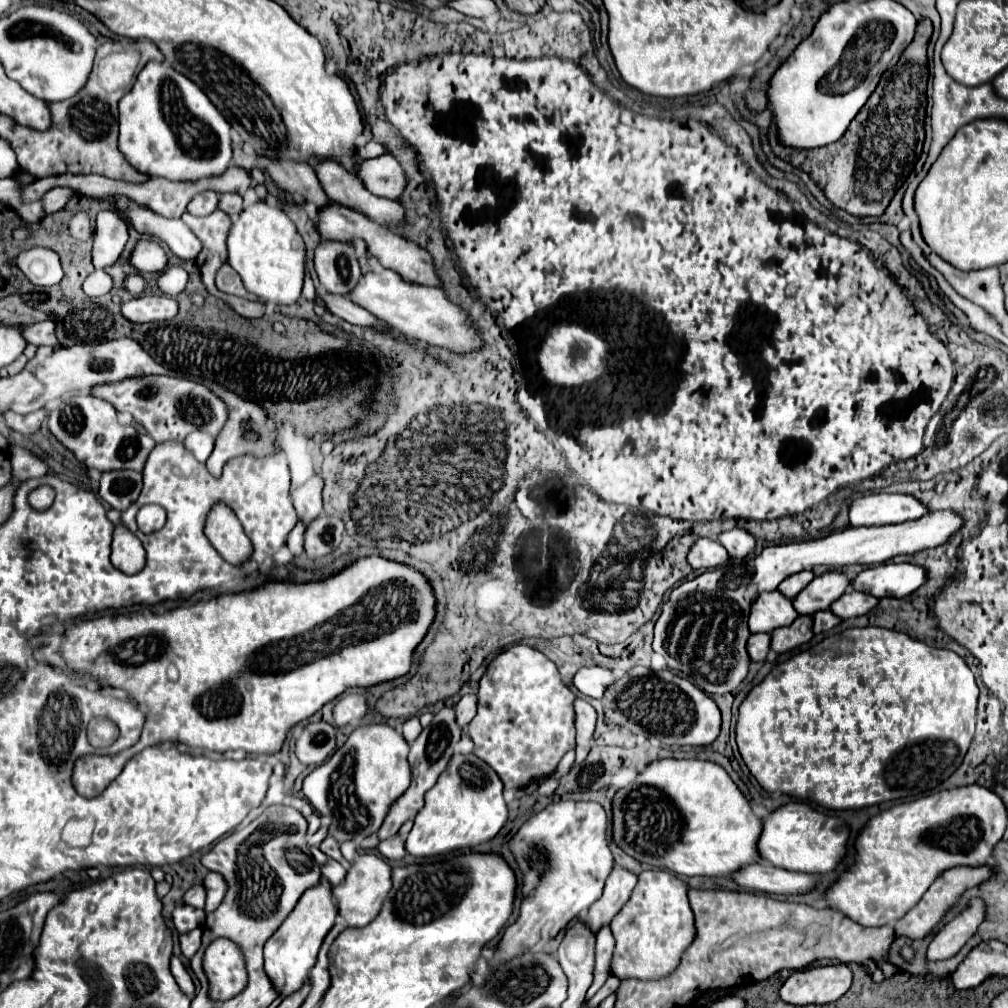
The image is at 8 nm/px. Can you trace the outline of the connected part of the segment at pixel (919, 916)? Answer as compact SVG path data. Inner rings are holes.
M988 864L978 866L978 868L974 868L974 866L954 866L954 868L948 868L942 876L938 876L938 880L934 880L934 884L930 886L928 894L924 894L922 900L914 908L910 908L910 912L906 912L906 916L902 916L894 924L894 934L896 936L914 938L914 940L916 938L926 938L934 930L934 926L944 920L946 912L960 900L960 896L966 890L970 890L970 888L986 882L990 876L992 876L992 866L988 866ZM942 910L946 910L946 912L942 912Z

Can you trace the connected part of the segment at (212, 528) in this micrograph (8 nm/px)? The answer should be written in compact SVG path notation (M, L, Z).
M216 504L206 522L206 536L230 564L240 564L250 556L250 540L240 522L224 504Z

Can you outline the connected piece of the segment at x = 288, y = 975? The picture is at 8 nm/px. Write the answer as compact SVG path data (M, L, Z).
M322 880L320 884L308 888L302 894L294 912L268 938L268 942L264 946L264 970L270 978L270 982L274 982L274 990L278 992L280 998L290 996L290 992L296 992L306 982L308 972L312 970L312 966L318 960L318 950L322 946L322 940L328 934L328 930L332 928L336 914L338 912L332 902L330 884L326 880Z

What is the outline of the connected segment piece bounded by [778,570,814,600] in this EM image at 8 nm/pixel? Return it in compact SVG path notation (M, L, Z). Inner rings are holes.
M802 570L802 572L798 572L798 574L792 574L792 576L788 576L780 586L778 586L778 590L786 596L786 598L794 598L800 590L804 590L810 582L812 582L812 578L814 578L814 574L810 572L810 570Z

